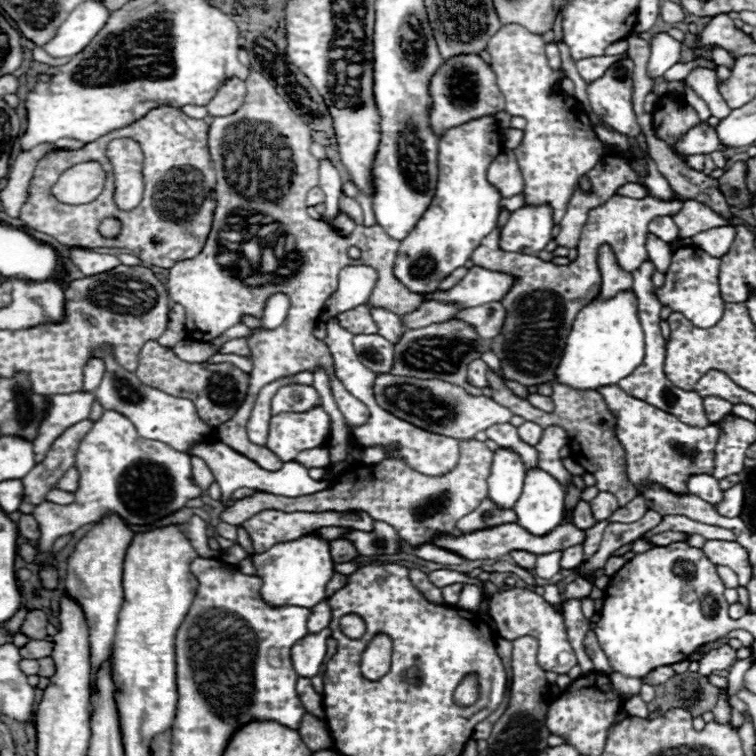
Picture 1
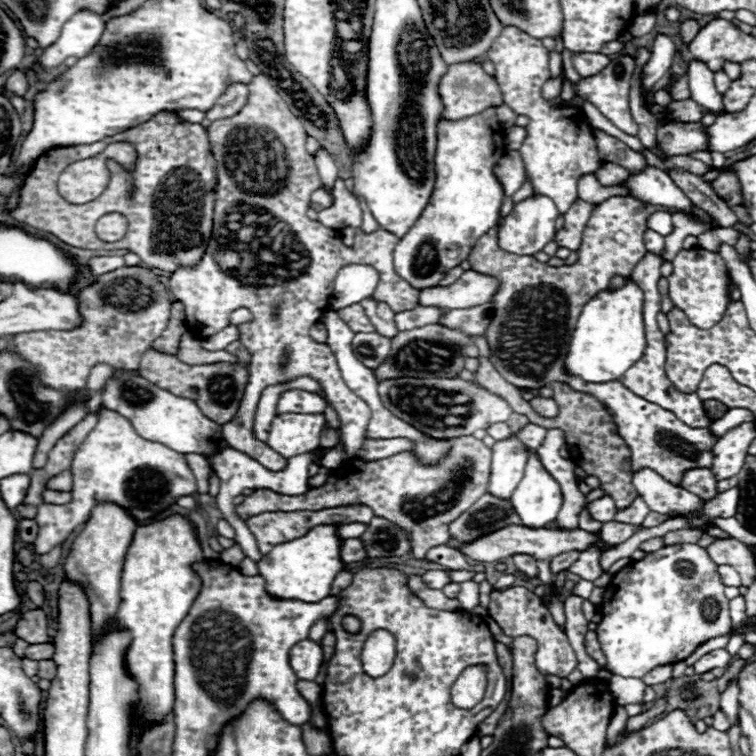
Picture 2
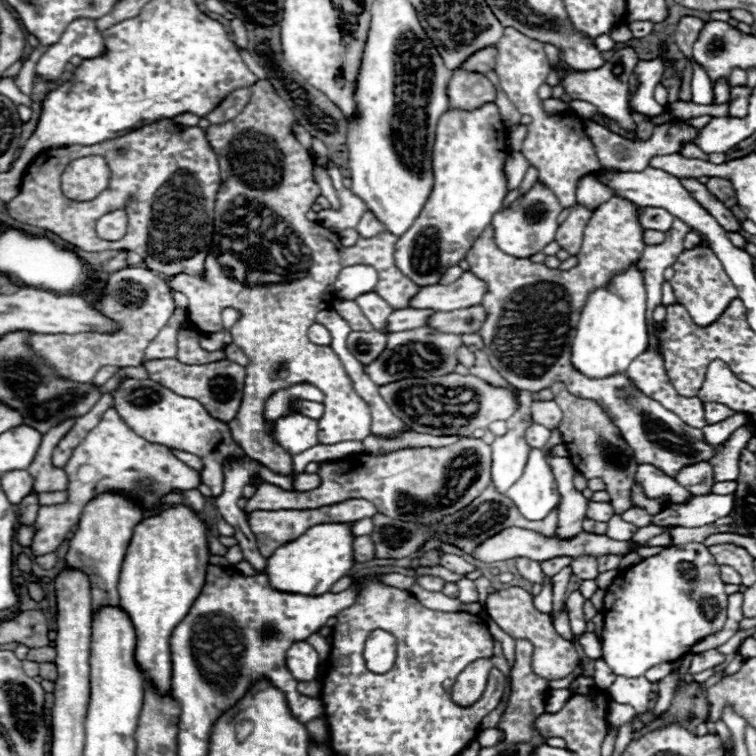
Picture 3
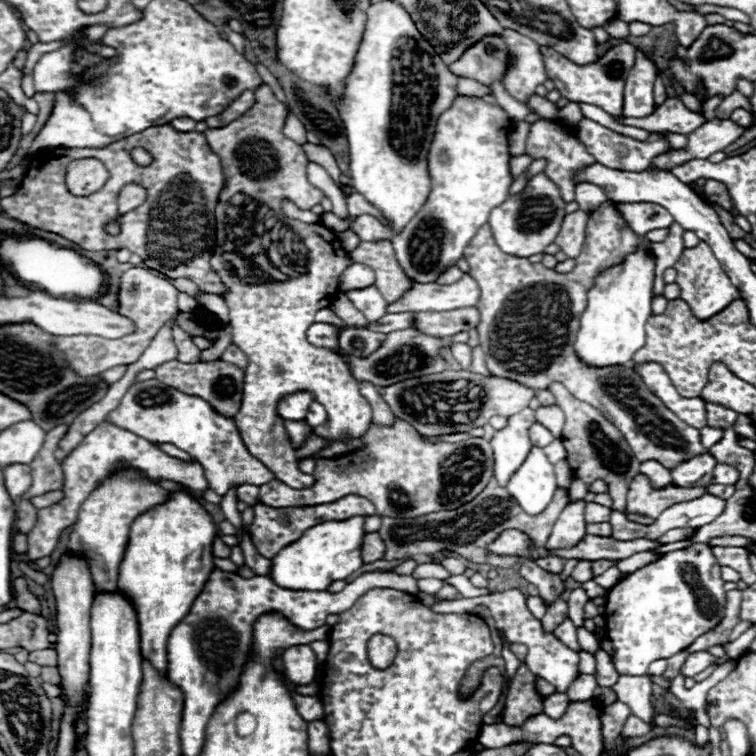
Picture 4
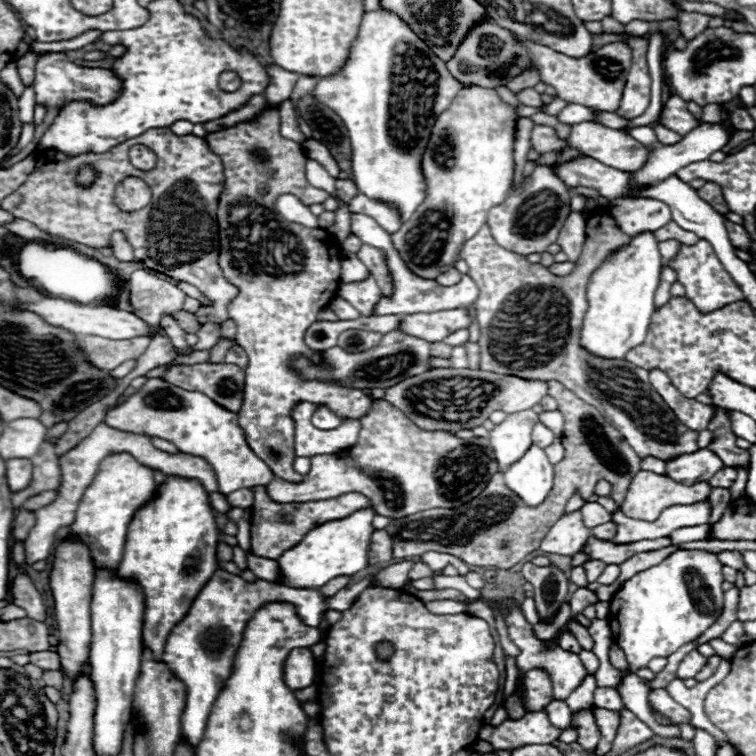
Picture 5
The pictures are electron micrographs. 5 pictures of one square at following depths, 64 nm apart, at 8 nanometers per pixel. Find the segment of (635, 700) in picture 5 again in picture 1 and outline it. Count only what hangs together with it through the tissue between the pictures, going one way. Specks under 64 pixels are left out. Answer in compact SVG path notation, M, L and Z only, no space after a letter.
M610 672L608 676L610 676L614 688L620 694L624 694L624 700L628 700L632 694L638 694L640 688L642 688L642 680L640 678L630 678L630 676L624 676L620 672Z

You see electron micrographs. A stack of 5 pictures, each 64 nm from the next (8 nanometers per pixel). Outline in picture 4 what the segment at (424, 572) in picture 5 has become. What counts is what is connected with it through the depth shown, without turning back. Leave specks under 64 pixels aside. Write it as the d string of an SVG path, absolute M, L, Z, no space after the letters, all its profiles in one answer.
M418 564L412 572L412 576L418 578L438 578L438 580L448 580L450 572L444 570L440 564Z

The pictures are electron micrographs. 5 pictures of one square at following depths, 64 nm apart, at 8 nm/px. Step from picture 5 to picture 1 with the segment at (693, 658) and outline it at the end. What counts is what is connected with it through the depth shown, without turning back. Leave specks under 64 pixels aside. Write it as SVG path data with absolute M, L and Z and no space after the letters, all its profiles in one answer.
M724 644L724 646L720 646L720 648L716 648L716 650L712 650L712 652L708 652L698 664L700 664L700 668L698 668L698 672L702 674L702 676L708 676L708 674L712 674L714 670L726 670L726 668L730 668L734 662L736 662L736 648L732 648L732 646L728 646L728 644Z

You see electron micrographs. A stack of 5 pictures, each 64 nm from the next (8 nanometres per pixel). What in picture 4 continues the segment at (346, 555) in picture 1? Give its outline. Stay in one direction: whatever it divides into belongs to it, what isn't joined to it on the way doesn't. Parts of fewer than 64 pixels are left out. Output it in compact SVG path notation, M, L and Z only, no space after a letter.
M376 532L372 534L366 534L362 538L362 544L360 544L360 556L362 556L362 562L376 562L384 556L384 544L380 540L380 536Z

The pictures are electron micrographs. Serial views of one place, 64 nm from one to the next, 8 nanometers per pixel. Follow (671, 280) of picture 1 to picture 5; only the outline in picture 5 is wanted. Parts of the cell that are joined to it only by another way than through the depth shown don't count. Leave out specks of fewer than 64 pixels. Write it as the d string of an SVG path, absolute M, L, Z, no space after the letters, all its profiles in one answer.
M698 240L694 246L684 246L682 244L680 250L678 250L678 254L676 254L676 258L668 266L676 270L678 282L686 288L686 298L700 312L712 312L712 310L724 308L730 302L744 300L740 286L736 286L736 282L732 282L732 278L728 276L728 272L722 268L720 260L716 258L712 246L708 242L704 242L704 240Z

